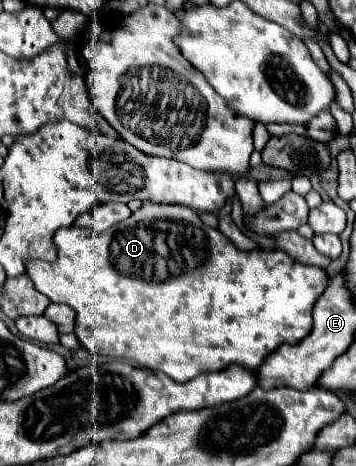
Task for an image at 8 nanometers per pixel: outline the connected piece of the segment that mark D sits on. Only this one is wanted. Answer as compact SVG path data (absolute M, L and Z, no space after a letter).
M151 201L143 203L129 219L109 227L107 231L103 231L99 235L89 233L85 237L85 229L67 227L67 229L59 229L55 233L53 243L57 249L57 259L55 261L29 259L25 263L25 273L33 281L35 289L39 293L43 293L45 297L49 297L51 303L65 303L75 311L75 335L81 341L81 345L87 347L93 355L129 359L129 361L135 361L139 367L163 371L165 375L169 375L177 383L185 383L189 379L195 379L199 373L223 371L231 363L237 363L237 365L243 365L249 369L259 369L263 359L267 355L271 355L279 345L299 343L305 335L309 335L309 329L313 329L311 311L313 311L313 305L317 301L317 295L321 295L321 291L325 289L325 279L327 279L327 273L323 269L301 265L301 263L293 261L289 255L285 255L283 251L261 251L261 249L239 251L221 231L203 225L193 209L181 207L181 205L157 205Z

